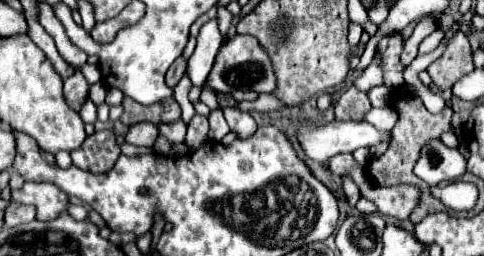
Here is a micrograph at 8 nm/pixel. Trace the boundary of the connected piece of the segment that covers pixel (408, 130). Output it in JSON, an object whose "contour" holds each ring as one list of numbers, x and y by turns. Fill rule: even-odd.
{"contour":[[396,93,394,107,398,109,400,119,398,119,396,127,392,129,392,141,390,141,388,153,384,153,380,159,370,161,368,177,370,177,370,181,376,183,376,185,402,185,402,183,416,185,416,187,420,189,420,203,416,205,416,213,410,213,410,221,412,221,412,223,420,223,420,221,422,221,426,215,430,215,430,213,446,211,446,205,430,195,430,187,428,187,424,181,420,181,418,177,414,177,414,173,412,173,412,169,414,169,414,165,416,165,416,161,418,161,420,149,422,149,430,139,438,139,438,137,446,131,452,131,455,135,461,135,462,129,452,129,452,125,446,121,446,119,450,119,450,117,432,115,432,113,422,105,420,99,410,99,410,97,406,97,404,93]]}

